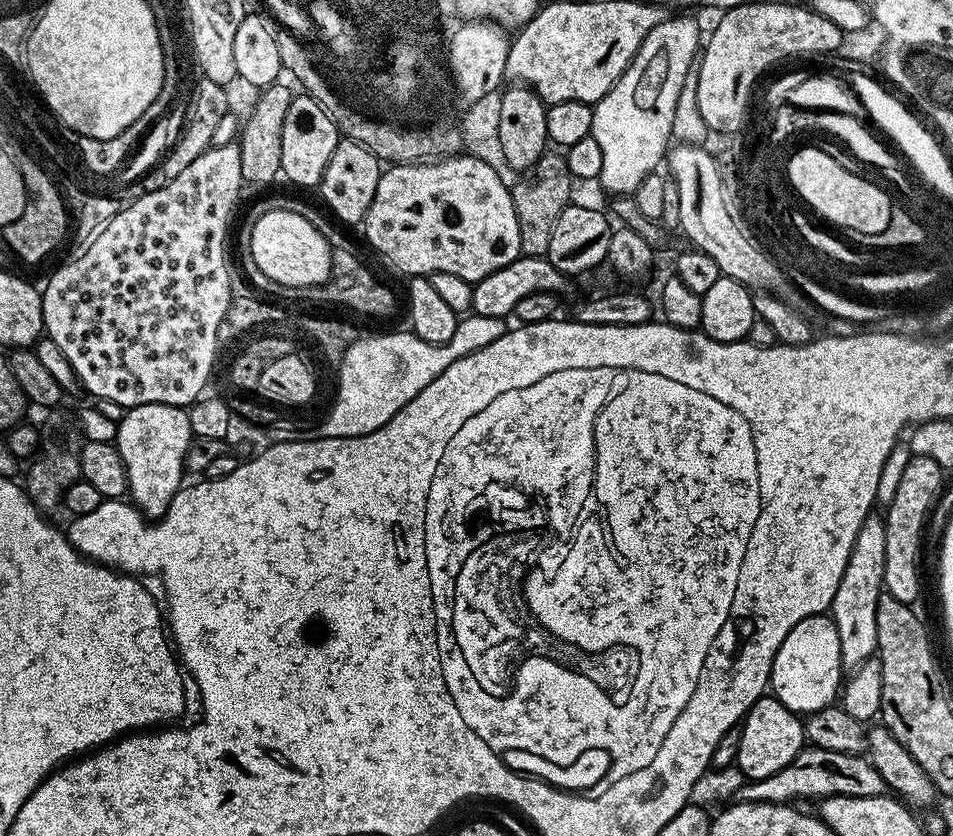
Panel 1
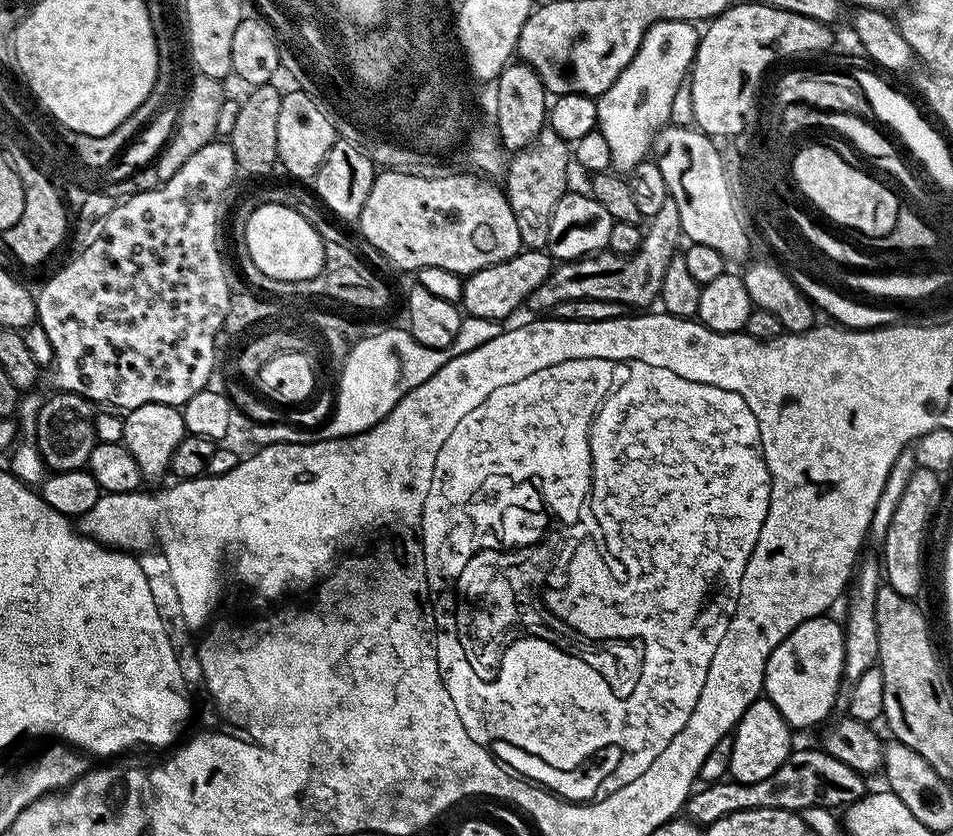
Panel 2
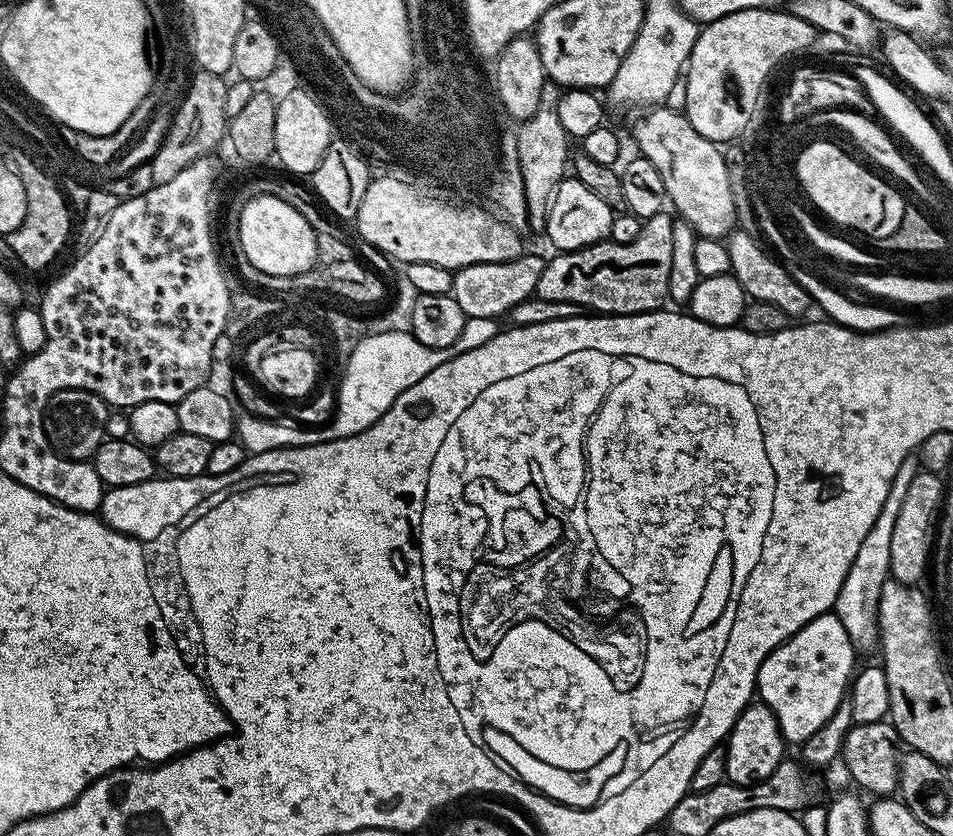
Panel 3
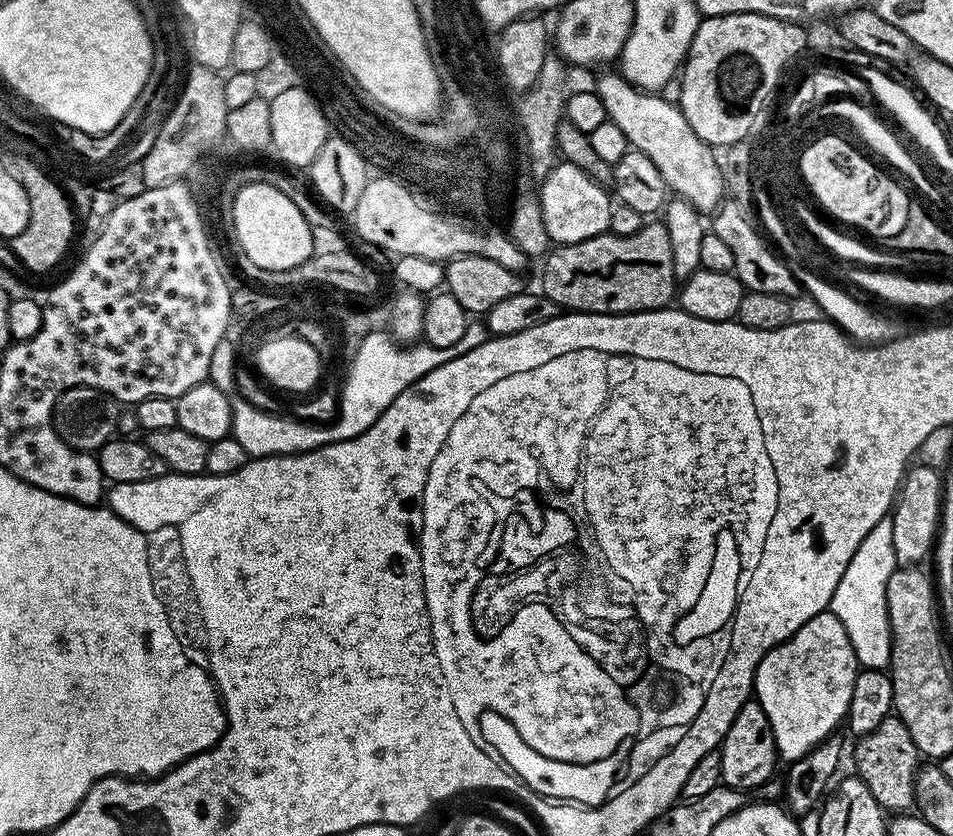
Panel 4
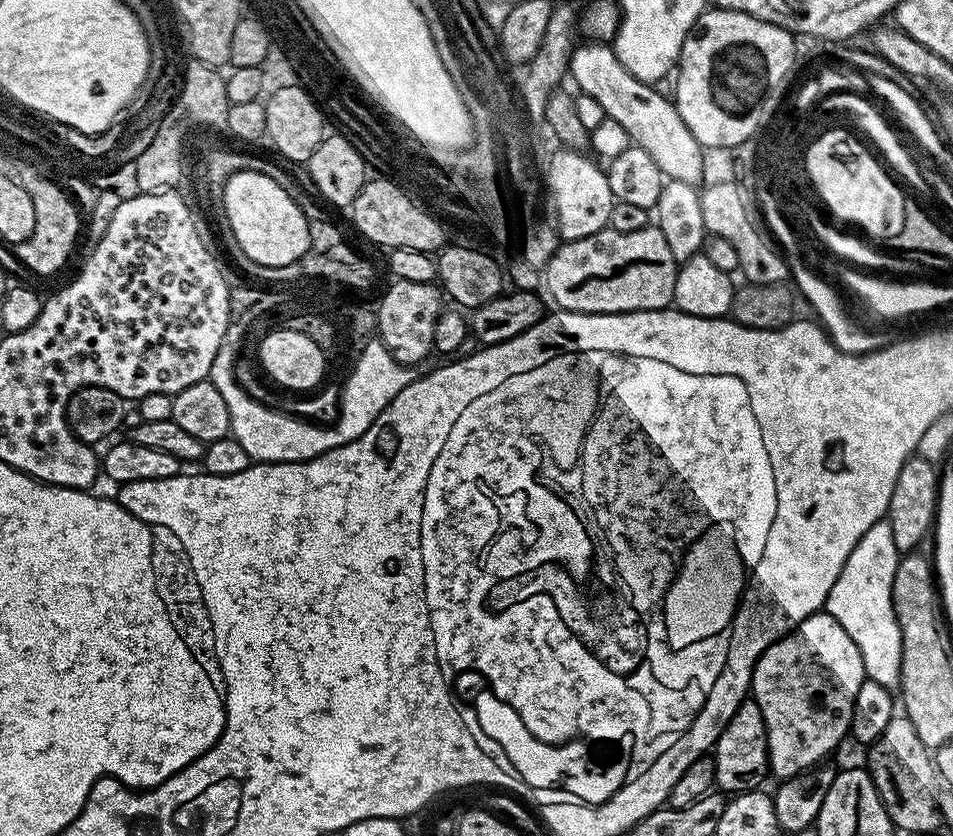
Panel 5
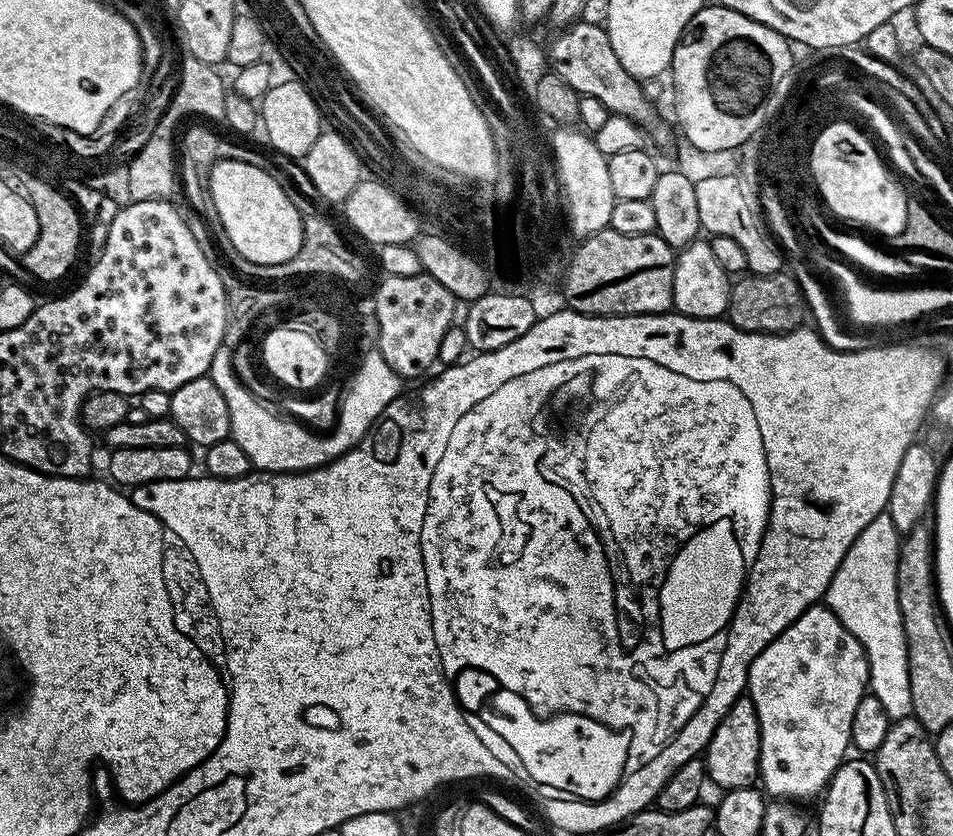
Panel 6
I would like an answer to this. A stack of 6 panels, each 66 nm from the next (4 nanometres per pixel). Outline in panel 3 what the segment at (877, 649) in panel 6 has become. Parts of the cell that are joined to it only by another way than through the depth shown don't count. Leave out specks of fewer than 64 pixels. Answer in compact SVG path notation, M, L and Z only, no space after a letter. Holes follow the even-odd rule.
M909 458L898 466L898 474L892 483L892 496L884 505L882 514L870 526L870 534L862 538L862 546L858 546L858 558L850 566L846 574L846 582L842 582L842 590L838 594L834 605L834 615L846 626L846 634L852 640L853 648L863 650L863 648L875 649L878 644L878 625L876 615L878 614L878 602L882 594L882 586L890 579L888 567L890 566L890 537L894 535L894 521L898 519L898 510L902 507L899 497L906 494L906 486L914 482L918 464L915 459Z

